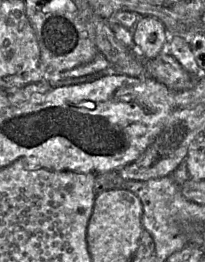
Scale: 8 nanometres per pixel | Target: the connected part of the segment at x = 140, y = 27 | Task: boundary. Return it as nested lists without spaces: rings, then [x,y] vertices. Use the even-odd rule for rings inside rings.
[[[142,16],[132,29],[133,50],[137,50],[143,59],[157,57],[168,39],[168,31],[164,24],[155,17]]]

